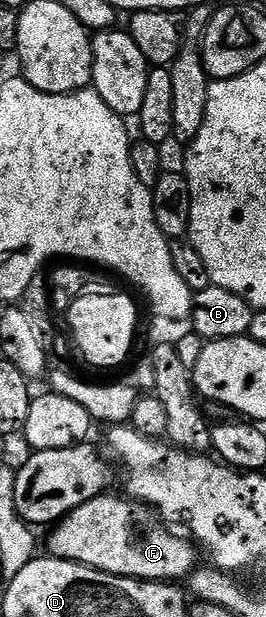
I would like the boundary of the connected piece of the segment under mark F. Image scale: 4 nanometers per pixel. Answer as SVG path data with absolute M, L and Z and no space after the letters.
M110 495L95 497L89 503L67 514L50 530L50 533L52 532L50 556L60 557L63 561L76 561L78 565L88 565L91 569L100 569L102 573L133 577L136 581L175 583L186 578L197 565L196 546L186 536L178 537L175 534L178 532L168 528L148 506L120 497L110 497Z

